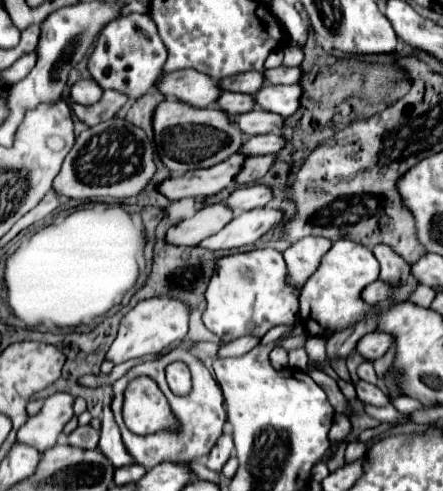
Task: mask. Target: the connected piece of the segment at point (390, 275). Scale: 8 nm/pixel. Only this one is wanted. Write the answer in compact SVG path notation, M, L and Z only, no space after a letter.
M373 245L371 251L381 265L379 279L391 281L391 283L411 279L411 265L403 257L399 257L397 253L393 253L393 249L389 249L389 245Z

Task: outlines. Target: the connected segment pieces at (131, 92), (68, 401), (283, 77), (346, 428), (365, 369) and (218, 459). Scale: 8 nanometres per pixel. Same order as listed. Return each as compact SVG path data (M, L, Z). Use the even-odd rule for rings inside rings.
M129 13L129 15L123 15L115 21L111 21L99 33L99 37L95 41L95 49L89 55L89 71L101 89L117 89L121 93L127 93L131 99L139 99L147 91L153 89L157 77L163 71L165 61L167 61L167 49L157 33L157 25L153 25L153 19L147 13Z
M53 393L45 399L43 409L29 417L27 423L19 429L17 441L25 445L33 445L43 453L43 449L51 449L57 443L59 433L73 417L73 397L69 393Z
M277 67L271 71L265 71L267 83L299 83L301 81L301 67Z
M337 413L335 415L335 421L333 421L333 427L331 427L331 433L329 433L329 439L331 441L345 441L351 433L351 421L347 415L343 413Z
M371 361L361 363L359 369L357 369L357 373L359 373L359 377L361 377L363 381L367 381L367 383L377 383L377 375L375 375L375 369L373 369L373 363L371 363Z
M223 433L223 435L219 437L219 441L215 443L215 447L211 449L211 453L209 453L205 465L209 465L209 469L213 469L215 473L221 473L223 465L229 461L233 449L235 449L235 445L233 445L233 437Z

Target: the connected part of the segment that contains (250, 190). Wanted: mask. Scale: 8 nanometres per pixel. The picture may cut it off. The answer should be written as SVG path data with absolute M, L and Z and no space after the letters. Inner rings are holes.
M255 183L255 185L233 191L225 203L235 213L243 213L243 211L249 211L249 209L255 209L255 207L265 207L271 199L273 199L273 191L267 185Z

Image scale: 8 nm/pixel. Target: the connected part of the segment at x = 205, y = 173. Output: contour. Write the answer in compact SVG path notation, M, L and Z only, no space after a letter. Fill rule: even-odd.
M235 153L233 157L229 157L229 161L225 159L221 165L209 169L195 169L191 173L185 173L183 177L167 179L161 183L159 191L171 201L199 195L217 195L233 183L233 177L241 171L245 159L245 153Z

